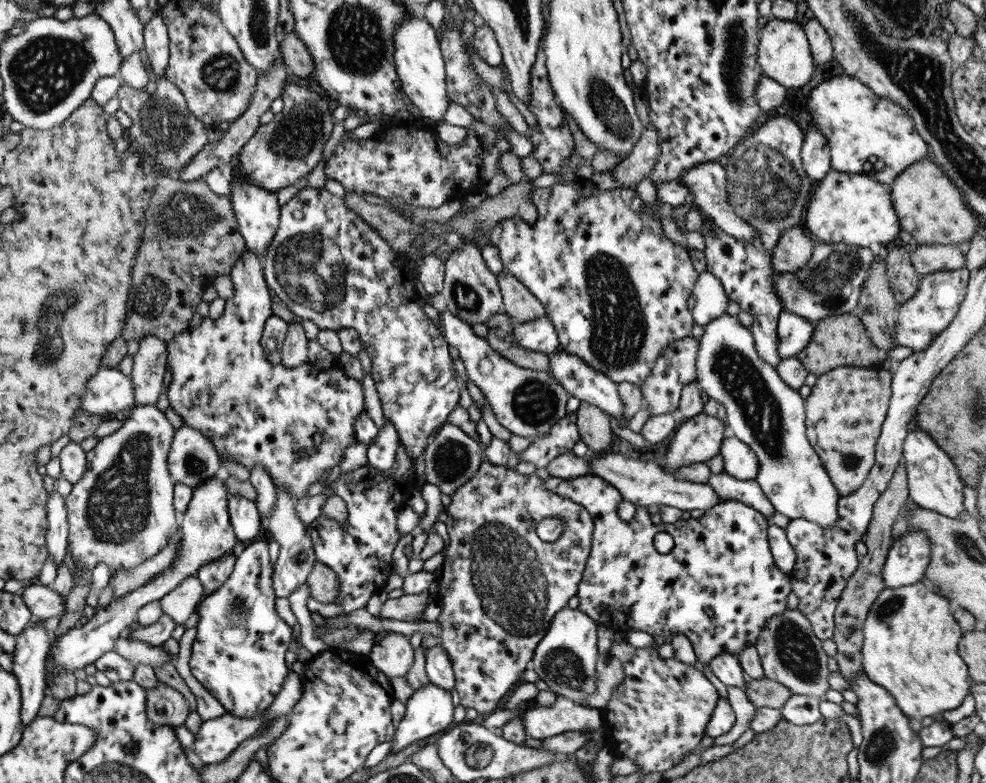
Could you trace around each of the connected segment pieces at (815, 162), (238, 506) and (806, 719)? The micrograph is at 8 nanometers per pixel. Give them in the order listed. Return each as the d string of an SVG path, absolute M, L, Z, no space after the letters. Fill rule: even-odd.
M813 123L808 125L803 140L801 160L804 173L815 185L819 184L832 169L828 140Z
M240 494L229 495L228 512L234 533L242 545L264 536L265 527L255 501Z
M806 694L792 695L782 708L782 719L790 724L806 725L818 722L823 716L820 712L820 698L806 696Z

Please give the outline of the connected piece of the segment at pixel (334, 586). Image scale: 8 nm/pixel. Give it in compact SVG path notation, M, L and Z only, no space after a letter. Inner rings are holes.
M318 560L306 583L310 587L311 597L320 603L334 603L339 598L341 585L338 575Z

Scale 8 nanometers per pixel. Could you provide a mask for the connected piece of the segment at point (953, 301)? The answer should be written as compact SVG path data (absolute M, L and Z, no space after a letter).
M966 267L922 275L914 296L906 303L898 305L897 322L892 333L893 341L898 346L912 348L914 352L925 351L930 343L954 321L966 296L968 282L969 270Z

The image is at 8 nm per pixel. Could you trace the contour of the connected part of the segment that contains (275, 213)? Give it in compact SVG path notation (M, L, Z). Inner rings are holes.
M233 159L226 167L226 171L232 173L232 180L230 180L230 201L232 201L232 208L237 218L237 223L245 240L246 247L249 252L256 254L262 260L268 246L272 244L276 230L280 224L281 206L278 204L276 194L256 187L253 183L248 183L245 177L238 172L238 160Z

